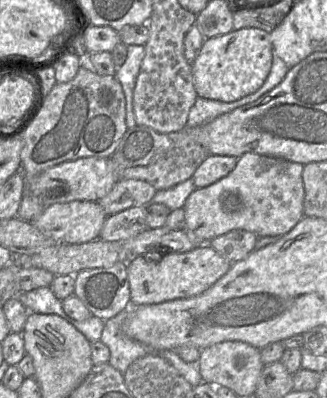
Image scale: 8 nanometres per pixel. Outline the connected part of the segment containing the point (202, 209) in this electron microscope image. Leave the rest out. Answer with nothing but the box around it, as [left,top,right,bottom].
[183,153,304,244]

